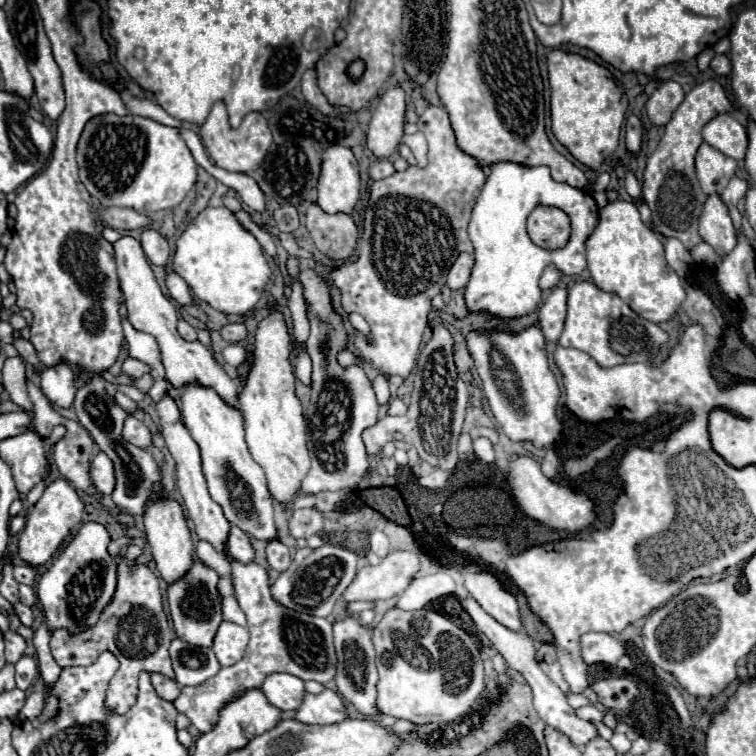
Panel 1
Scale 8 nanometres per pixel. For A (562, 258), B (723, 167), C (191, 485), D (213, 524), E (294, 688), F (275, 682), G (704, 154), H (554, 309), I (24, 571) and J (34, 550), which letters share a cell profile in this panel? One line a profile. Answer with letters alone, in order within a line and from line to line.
A
B G
C D
E F
H
I
J

